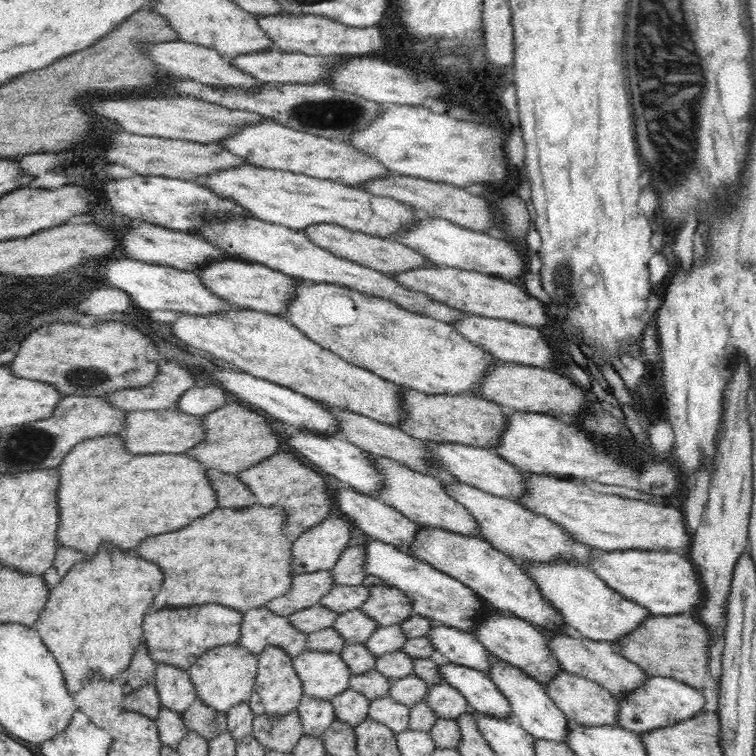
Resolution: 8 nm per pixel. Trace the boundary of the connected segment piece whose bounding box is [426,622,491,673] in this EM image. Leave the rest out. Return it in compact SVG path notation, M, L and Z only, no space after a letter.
M435 623L426 637L450 662L467 666L483 673L490 672L491 652L478 641L474 634L468 634L457 628Z

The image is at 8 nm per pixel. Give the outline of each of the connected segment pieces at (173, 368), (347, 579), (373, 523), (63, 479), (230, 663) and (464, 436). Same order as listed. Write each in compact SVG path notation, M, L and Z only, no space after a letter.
M163 362L158 374L150 384L138 388L117 390L106 394L106 401L110 401L115 408L135 411L156 411L176 407L178 398L194 387L197 376L186 366Z
M364 545L346 547L342 557L332 568L332 579L336 585L358 586L362 585L367 574L364 571L367 553Z
M341 487L334 492L336 492L336 504L338 504L340 510L346 516L350 516L356 522L356 526L359 526L362 532L365 532L374 540L380 540L402 550L408 548L416 540L420 525L398 512L394 507L384 504L378 497L366 496L358 490L346 490Z
M120 434L94 437L80 442L70 450L57 466L60 471L58 484L58 512L60 522L56 530L56 543L93 556L104 541L128 550L136 548L144 538L166 534L184 528L192 520L216 509L216 491L206 477L205 467L184 453L182 454L132 454L124 449Z
M238 641L214 647L203 654L193 665L186 670L200 700L222 712L227 712L232 706L248 701L256 684L258 655L250 653Z
M411 388L404 389L403 418L398 428L414 438L432 442L451 442L464 446L494 449L506 430L506 419L511 416L500 404L480 396L467 394L424 394Z

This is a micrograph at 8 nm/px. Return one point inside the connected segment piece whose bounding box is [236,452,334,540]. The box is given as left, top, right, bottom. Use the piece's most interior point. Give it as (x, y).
(283, 480)

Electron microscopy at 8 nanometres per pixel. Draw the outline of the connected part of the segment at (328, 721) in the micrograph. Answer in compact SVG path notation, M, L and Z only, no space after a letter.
M303 695L296 711L302 721L304 735L308 736L320 737L336 719L331 701L308 695Z

